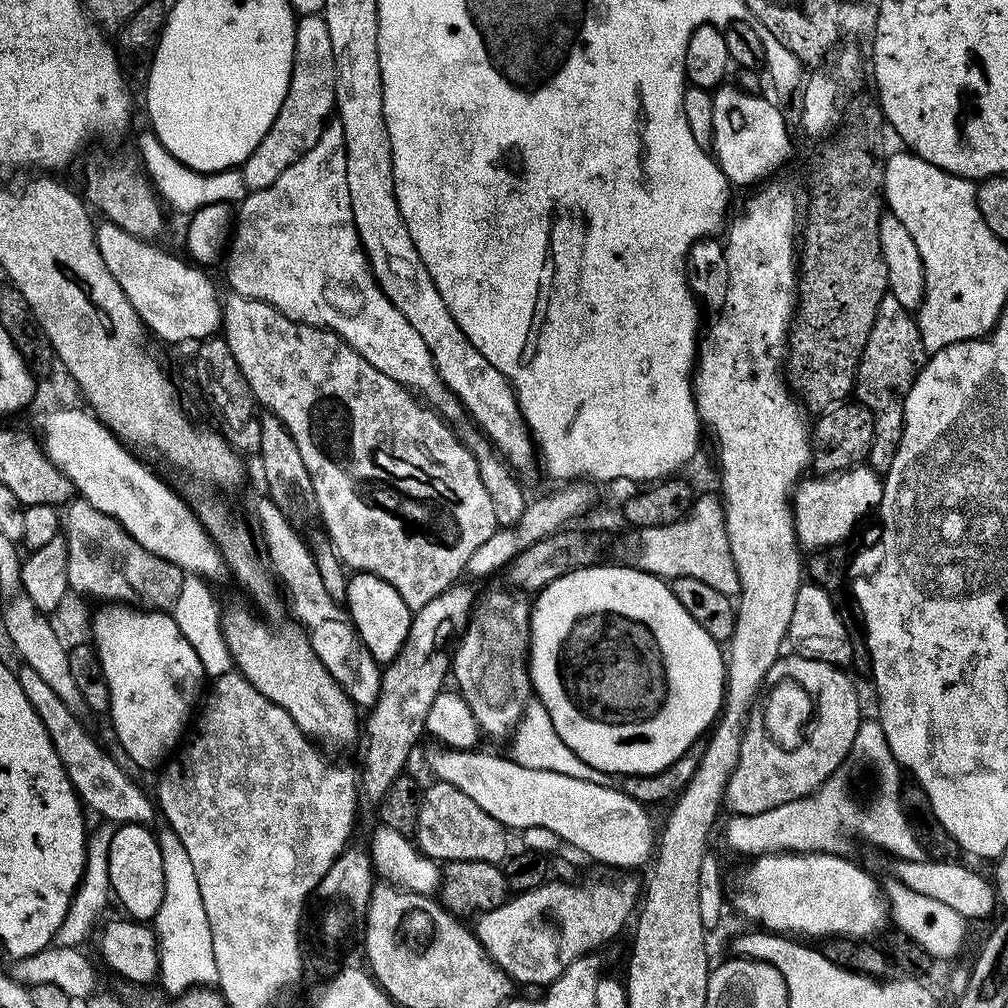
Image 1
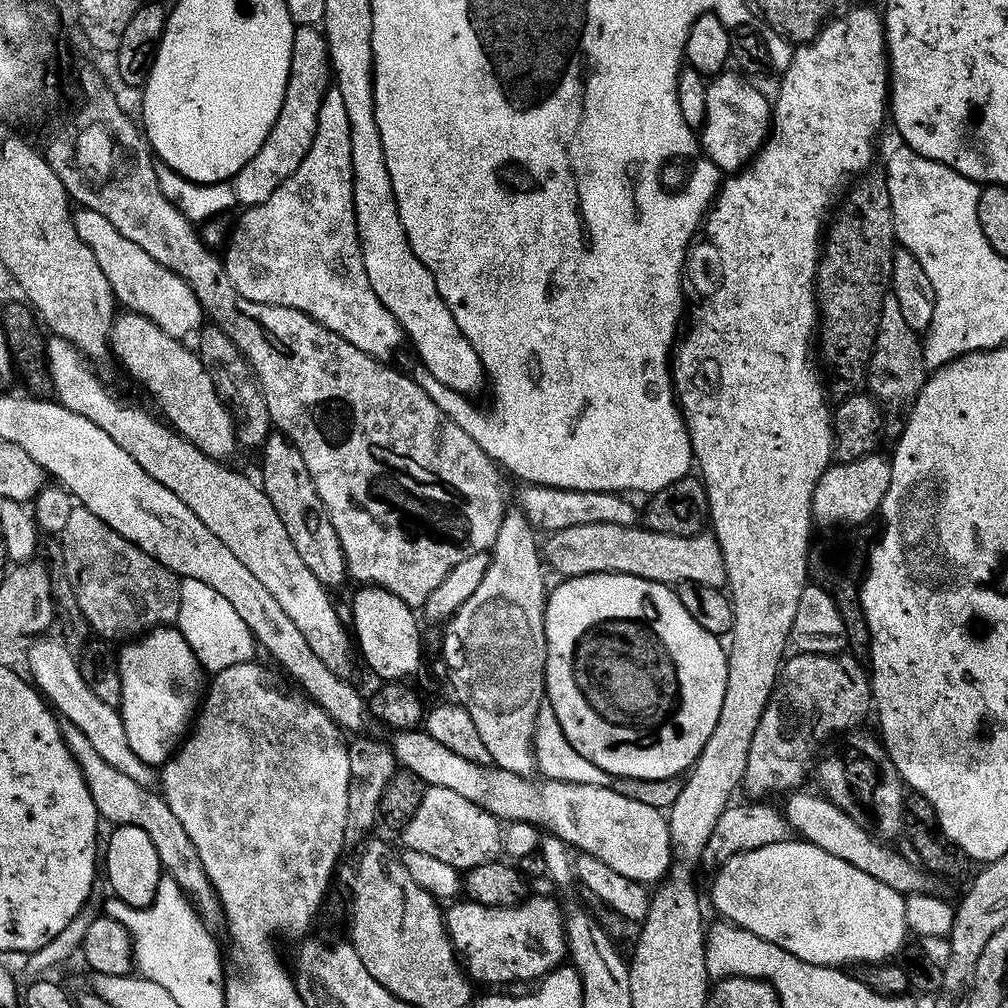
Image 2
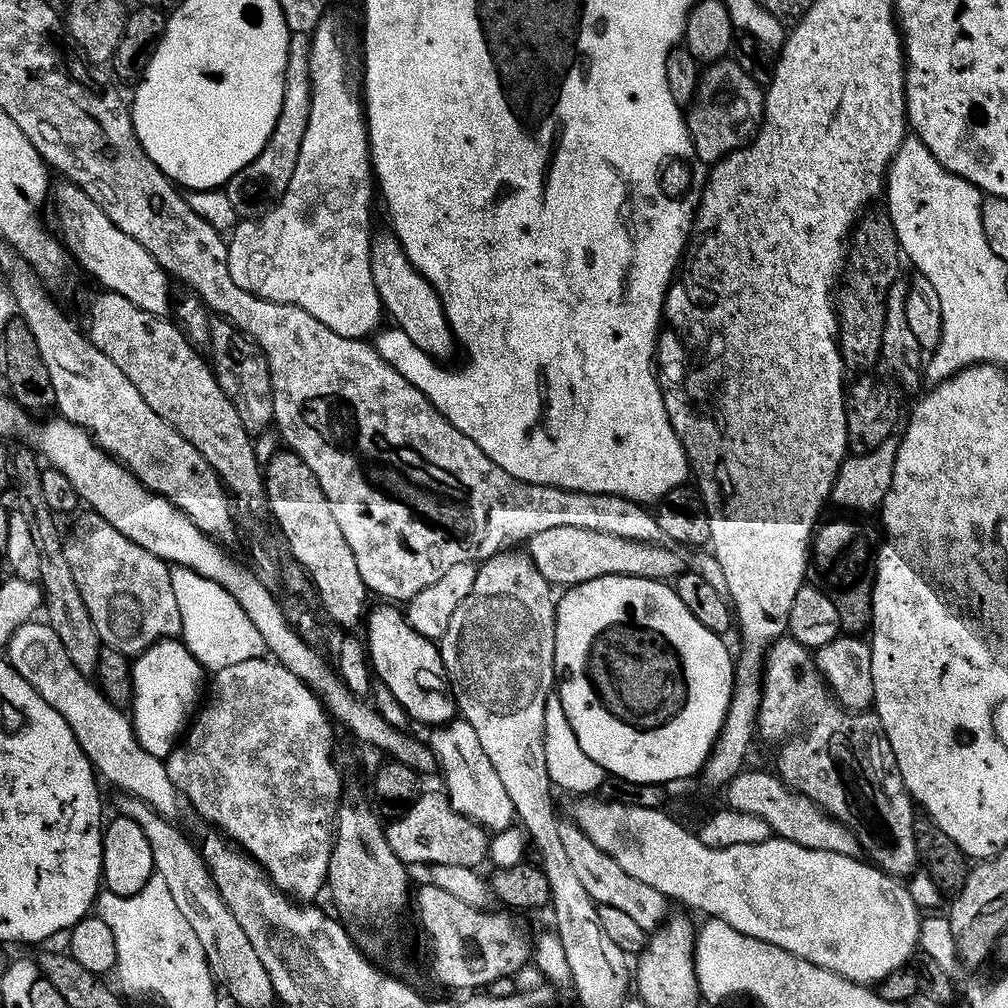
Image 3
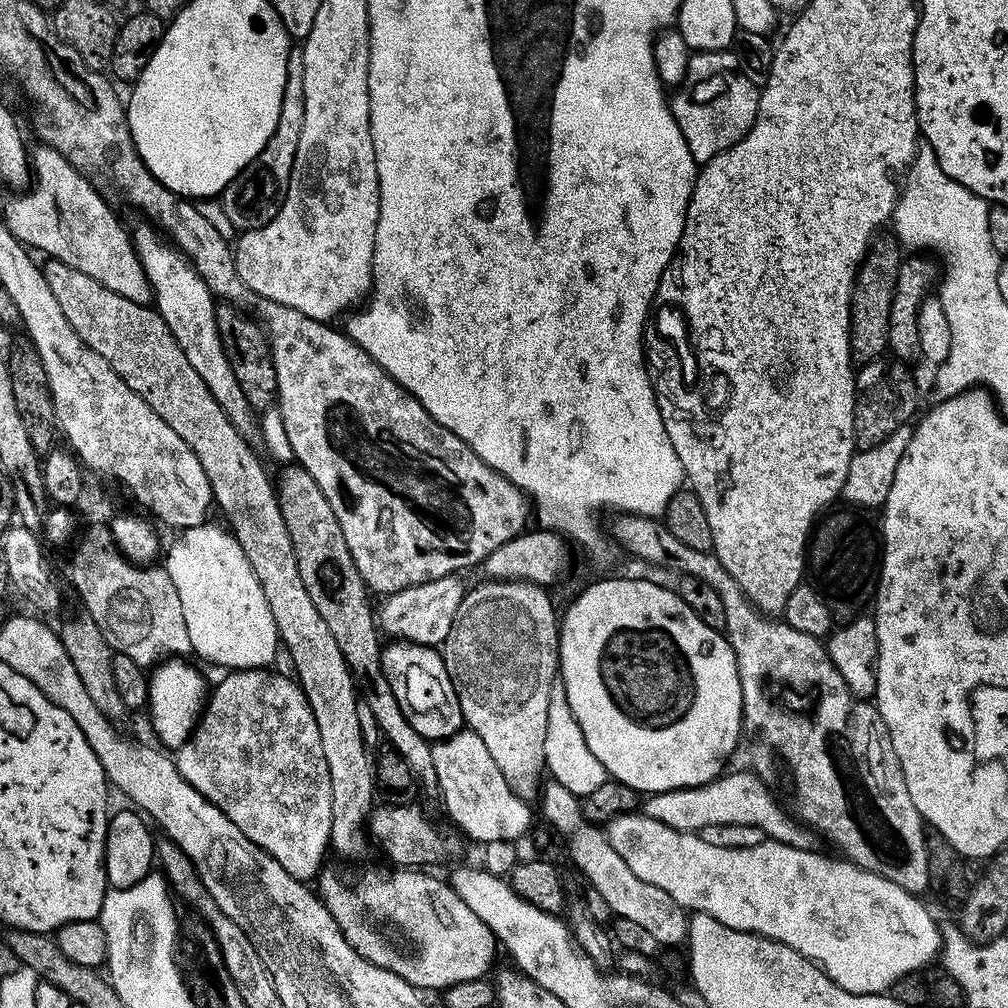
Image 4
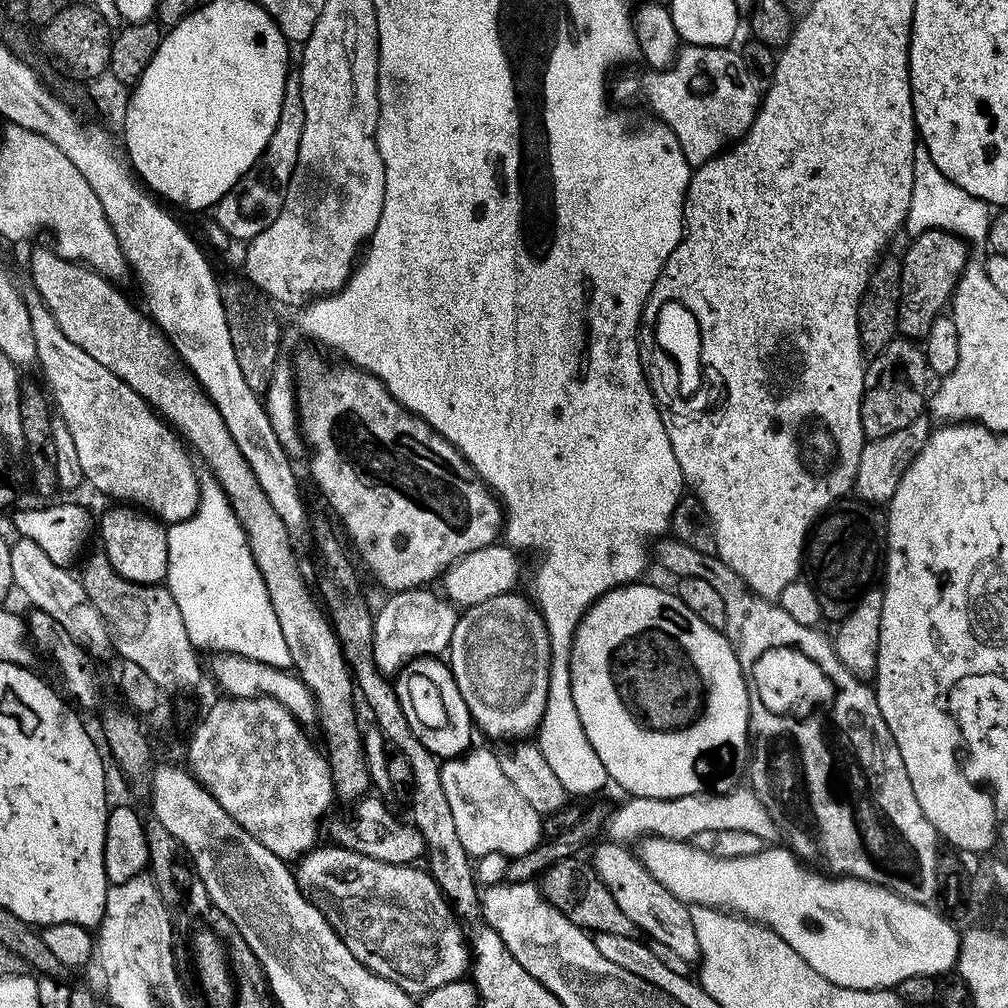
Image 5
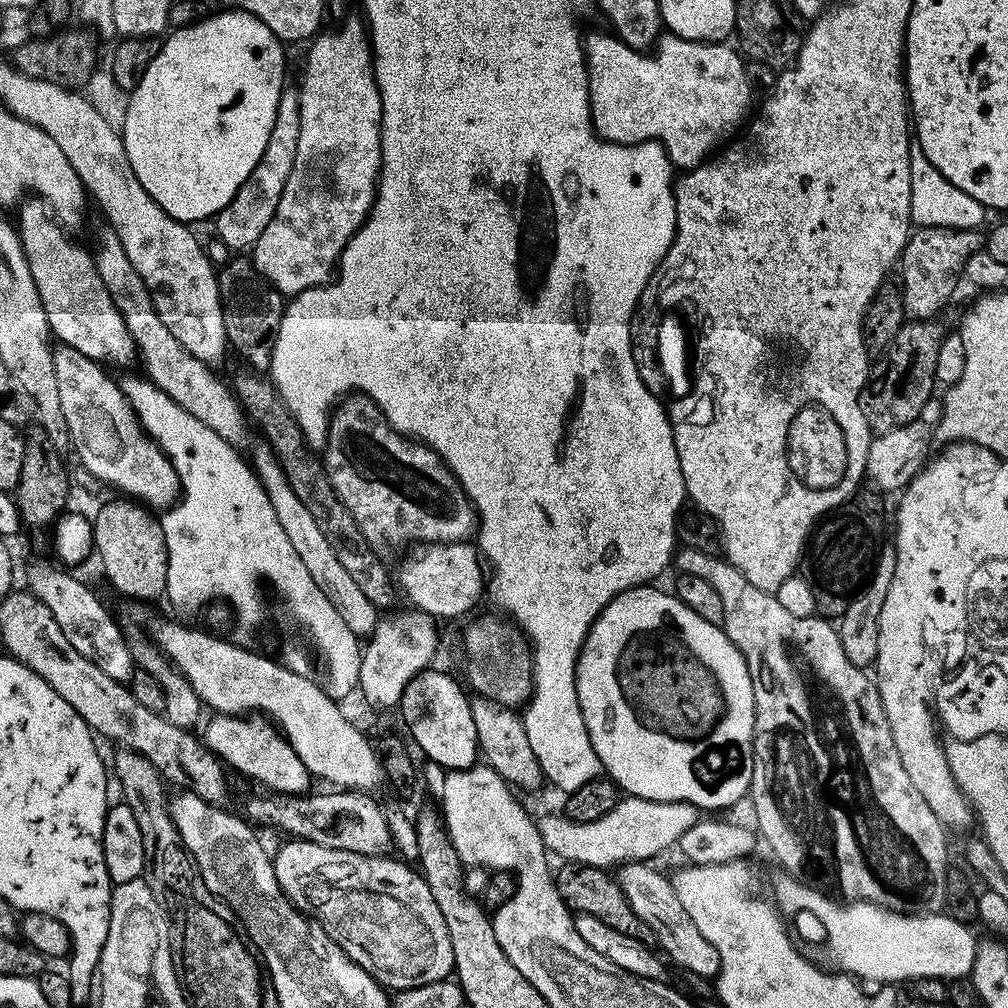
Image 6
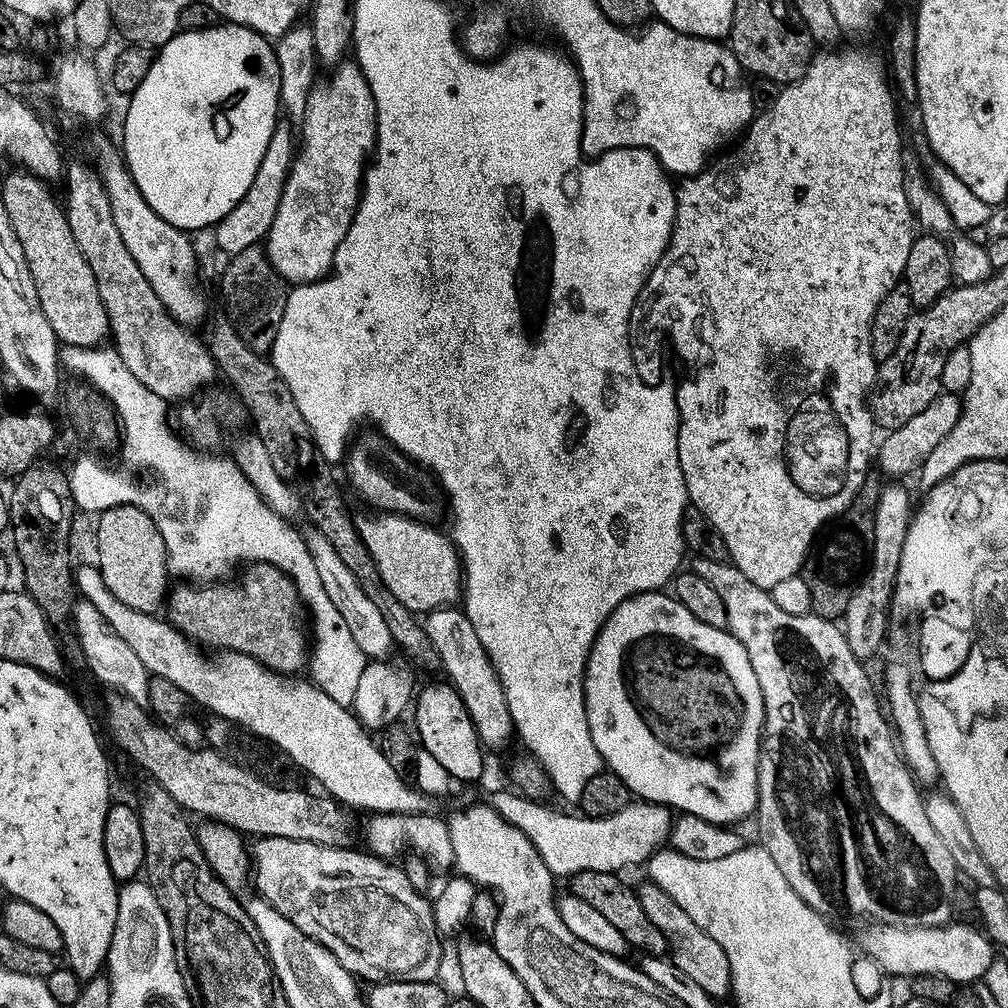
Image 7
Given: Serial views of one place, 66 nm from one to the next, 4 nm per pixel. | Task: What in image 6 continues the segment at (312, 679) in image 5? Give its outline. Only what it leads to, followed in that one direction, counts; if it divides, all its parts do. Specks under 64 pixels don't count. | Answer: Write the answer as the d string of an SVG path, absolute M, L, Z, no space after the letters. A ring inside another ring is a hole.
M28 198L19 205L18 211L20 211L20 224L18 220L18 231L20 233L20 241L22 242L22 250L26 254L26 262L30 266L30 278L34 278L34 286L38 286L38 298L42 298L42 310L46 310L46 318L48 319L48 326L53 337L57 336L57 341L60 344L65 344L70 346L74 350L78 350L78 354L82 354L86 358L99 362L101 365L109 366L108 364L117 364L118 367L124 368L127 366L131 360L135 361L137 359L138 353L136 350L136 343L131 334L126 330L126 322L122 318L122 314L114 306L114 302L110 298L110 294L106 290L106 286L102 282L102 278L98 274L96 269L96 261L94 259L93 253L88 252L80 244L75 244L71 240L69 233L65 231L59 220L52 215L49 205L45 204L43 200L39 198Z

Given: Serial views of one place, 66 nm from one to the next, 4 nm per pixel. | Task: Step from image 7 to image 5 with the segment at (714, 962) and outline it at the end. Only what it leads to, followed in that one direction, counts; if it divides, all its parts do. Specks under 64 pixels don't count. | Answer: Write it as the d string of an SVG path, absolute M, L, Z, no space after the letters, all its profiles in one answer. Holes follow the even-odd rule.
M615 842L603 843L590 855L592 869L598 878L602 878L606 890L610 890L622 914L630 918L633 929L640 931L641 928L649 941L655 942L661 949L669 948L680 960L699 961L701 954L698 934L694 934L692 908L683 900L674 898L674 894L670 894L670 890L666 890L666 886L662 886L662 882L658 882L658 878L654 878L646 866L642 866L639 855L633 849L631 852L631 847Z

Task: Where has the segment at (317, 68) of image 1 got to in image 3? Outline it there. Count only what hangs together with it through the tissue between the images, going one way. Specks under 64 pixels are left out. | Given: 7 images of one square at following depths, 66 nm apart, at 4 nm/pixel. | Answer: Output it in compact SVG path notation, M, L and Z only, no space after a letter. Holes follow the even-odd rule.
M294 32L289 35L282 110L278 114L278 122L274 122L274 130L270 134L270 138L266 138L266 146L262 146L259 154L246 167L238 170L238 174L231 176L226 185L230 206L234 206L237 217L245 220L260 219L279 202L282 194L290 186L294 166L298 166L298 150L302 150L302 137L305 136L306 126L310 122L311 46L309 33Z

